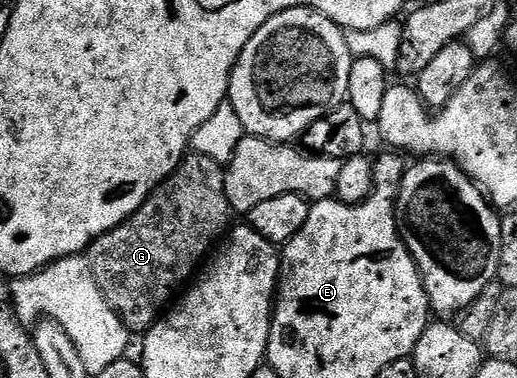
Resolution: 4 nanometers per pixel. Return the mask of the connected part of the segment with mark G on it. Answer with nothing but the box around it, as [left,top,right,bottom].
[90,152,232,329]

